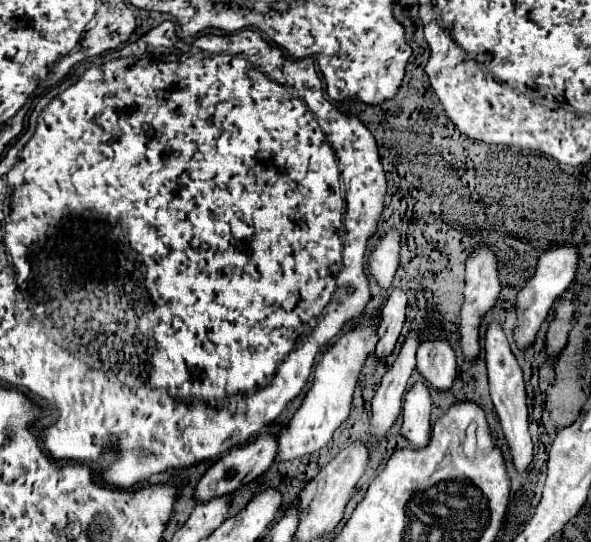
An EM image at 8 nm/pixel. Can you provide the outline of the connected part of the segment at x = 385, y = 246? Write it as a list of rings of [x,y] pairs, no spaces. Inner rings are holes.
[[[387,231],[377,243],[373,255],[369,257],[369,271],[377,279],[381,289],[391,287],[391,279],[399,267],[399,233]]]

